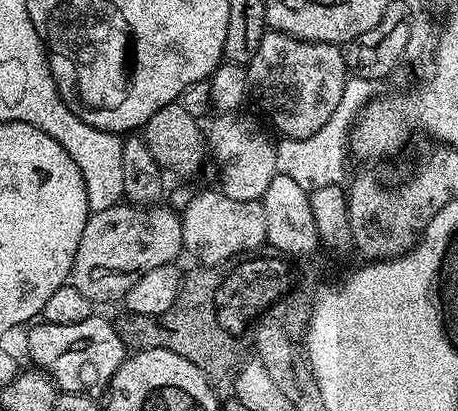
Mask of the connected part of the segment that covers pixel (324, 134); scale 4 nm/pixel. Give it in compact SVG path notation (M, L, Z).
M349 77L346 88L342 92L342 100L338 100L338 108L334 108L334 116L314 132L314 136L305 138L281 137L276 142L277 168L279 173L290 176L302 188L311 191L314 188L326 188L326 184L340 184L344 178L344 157L350 154L350 131L360 109L371 102L378 94L377 83L358 78Z

